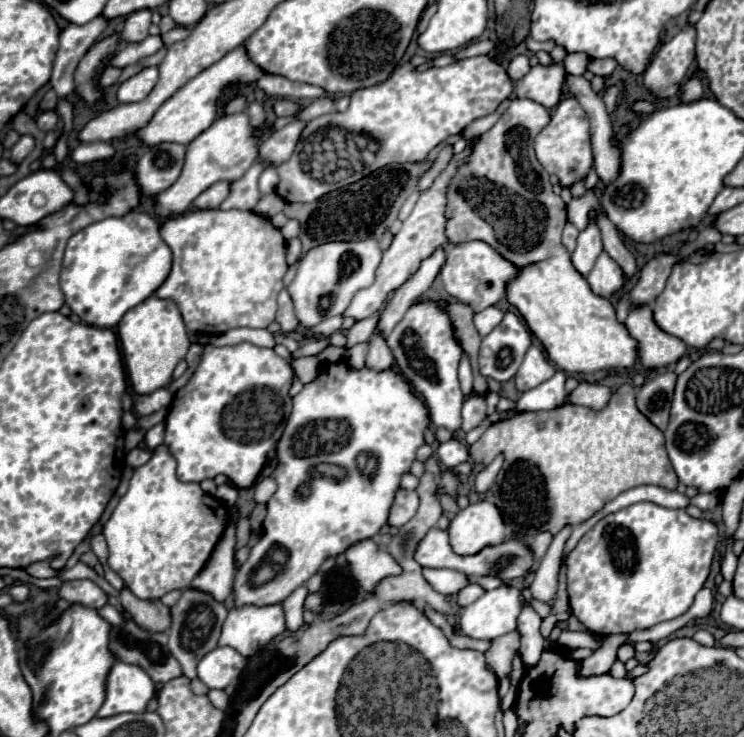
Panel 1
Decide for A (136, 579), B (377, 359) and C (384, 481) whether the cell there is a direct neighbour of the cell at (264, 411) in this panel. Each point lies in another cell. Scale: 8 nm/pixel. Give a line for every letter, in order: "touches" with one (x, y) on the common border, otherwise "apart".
A: touches (175, 467)
B: apart
C: touches (285, 424)

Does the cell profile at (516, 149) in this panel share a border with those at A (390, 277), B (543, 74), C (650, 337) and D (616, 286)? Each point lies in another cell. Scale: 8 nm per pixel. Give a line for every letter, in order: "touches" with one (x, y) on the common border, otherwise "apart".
A: touches (445, 194)
B: touches (534, 102)
C: touches (634, 340)
D: touches (597, 294)

